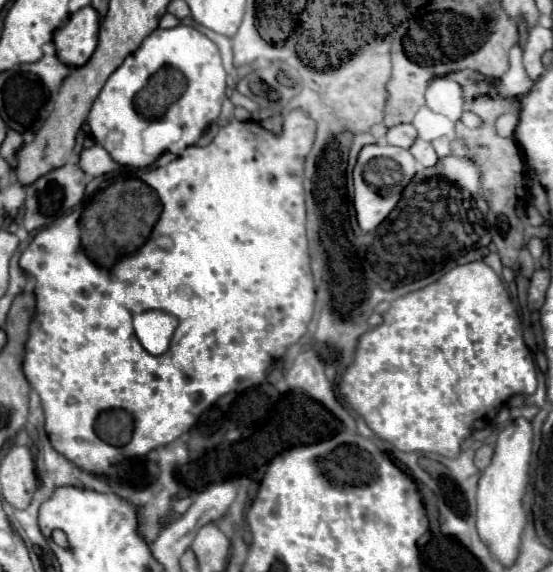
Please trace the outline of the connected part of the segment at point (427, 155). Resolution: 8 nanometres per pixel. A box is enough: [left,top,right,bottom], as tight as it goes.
[409,139,439,167]

